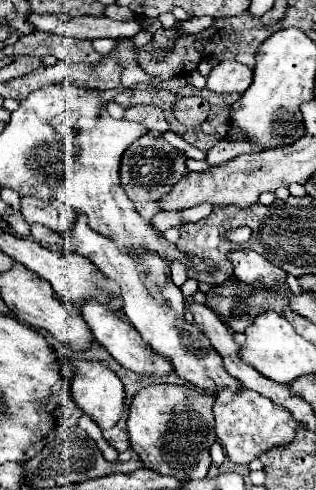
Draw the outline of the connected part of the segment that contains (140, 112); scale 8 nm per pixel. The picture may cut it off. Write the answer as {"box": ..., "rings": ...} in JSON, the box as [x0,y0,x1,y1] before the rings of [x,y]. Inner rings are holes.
{"box":[120,105,188,221],"rings":[[[136,105],[136,107],[126,109],[124,119],[144,123],[148,129],[148,133],[144,137],[140,137],[136,143],[132,143],[132,147],[122,155],[120,181],[122,181],[122,189],[126,191],[128,199],[134,203],[136,211],[146,221],[150,221],[158,213],[156,203],[160,201],[160,195],[166,195],[172,189],[172,185],[176,183],[176,179],[180,179],[180,175],[188,173],[188,169],[184,165],[186,157],[160,137],[164,131],[170,129],[170,125],[164,119],[162,109],[158,109],[154,105]]]}

